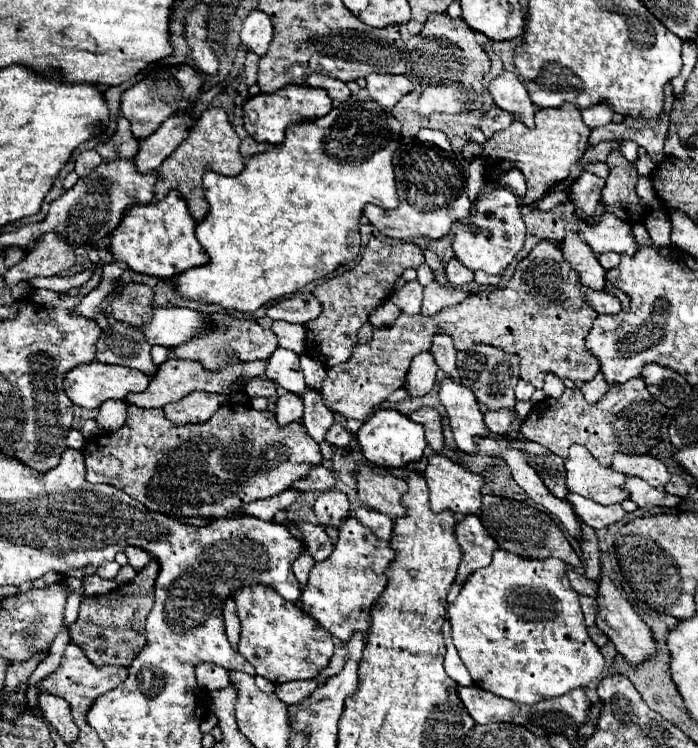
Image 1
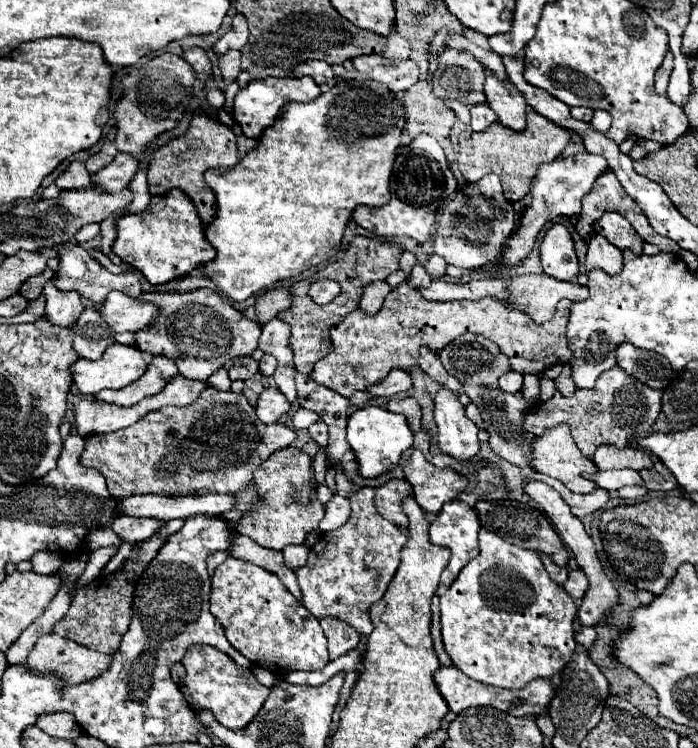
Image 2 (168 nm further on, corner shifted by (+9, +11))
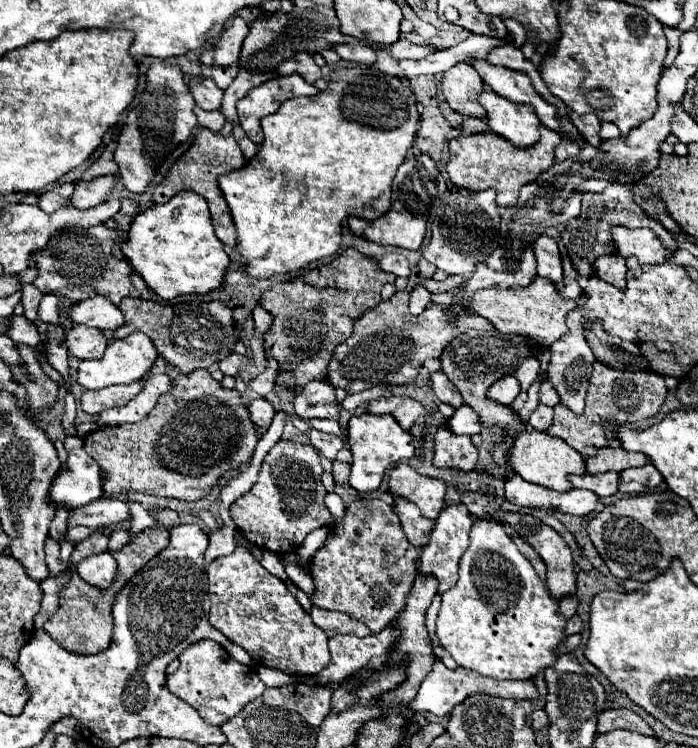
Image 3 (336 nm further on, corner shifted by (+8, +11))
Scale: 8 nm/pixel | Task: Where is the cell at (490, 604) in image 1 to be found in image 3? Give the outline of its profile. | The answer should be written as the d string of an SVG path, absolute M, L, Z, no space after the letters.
M480 519L474 521L472 529L470 529L470 547L464 551L462 559L460 559L460 579L456 583L456 587L448 589L442 595L442 605L440 605L440 613L438 613L438 621L436 621L436 635L442 643L442 647L454 657L454 661L460 667L472 669L484 677L492 677L492 679L532 679L538 671L544 671L546 667L550 667L556 661L556 647L562 643L564 639L564 627L566 627L566 619L562 615L558 615L558 601L550 597L544 581L536 575L534 567L530 565L530 561L526 557L522 557L522 553L518 551L518 547L514 545L514 541L508 537L508 533L502 529L502 525L494 519Z

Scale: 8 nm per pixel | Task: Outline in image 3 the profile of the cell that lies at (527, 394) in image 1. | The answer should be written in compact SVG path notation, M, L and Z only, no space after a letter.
M506 375L488 389L488 399L500 401L502 405L510 405L518 397L518 393L520 393L520 383L516 381L514 375Z

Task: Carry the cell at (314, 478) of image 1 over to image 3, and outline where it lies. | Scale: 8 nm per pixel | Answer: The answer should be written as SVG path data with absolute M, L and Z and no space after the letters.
M280 439L266 453L252 489L230 505L230 515L240 535L264 551L284 555L298 549L310 531L332 525L332 515L324 505L326 489L320 481L322 471L316 449L292 439Z

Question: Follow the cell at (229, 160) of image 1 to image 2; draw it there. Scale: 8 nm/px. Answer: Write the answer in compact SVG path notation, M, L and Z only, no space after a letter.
M195 111L189 129L181 137L171 139L169 143L165 143L161 149L153 153L153 159L149 163L149 173L147 173L149 191L153 195L163 195L175 187L185 191L193 201L193 205L197 207L201 221L209 223L215 215L215 197L213 197L213 191L205 185L203 173L209 167L231 167L237 161L239 161L239 155L237 155L235 135L231 127L207 117L201 111Z

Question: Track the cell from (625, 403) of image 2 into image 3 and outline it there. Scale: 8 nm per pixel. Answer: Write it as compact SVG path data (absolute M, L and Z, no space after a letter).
M598 361L594 365L596 365L596 369L592 369L588 395L586 395L586 411L582 415L574 415L570 409L556 405L554 407L554 423L548 431L550 435L564 439L582 457L590 457L598 449L608 445L608 439L604 433L606 421L630 423L630 421L652 417L658 413L658 409L664 403L664 397L668 393L664 377L658 373L652 373L652 371L616 371L616 369L610 369Z

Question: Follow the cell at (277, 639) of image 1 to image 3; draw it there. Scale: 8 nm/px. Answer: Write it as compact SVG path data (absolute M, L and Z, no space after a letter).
M238 541L234 553L214 559L208 569L208 593L210 593L210 623L222 631L230 641L250 653L256 665L280 669L290 675L316 675L328 661L328 637L314 625L312 617L300 607L300 603L288 593L286 585L272 577Z

